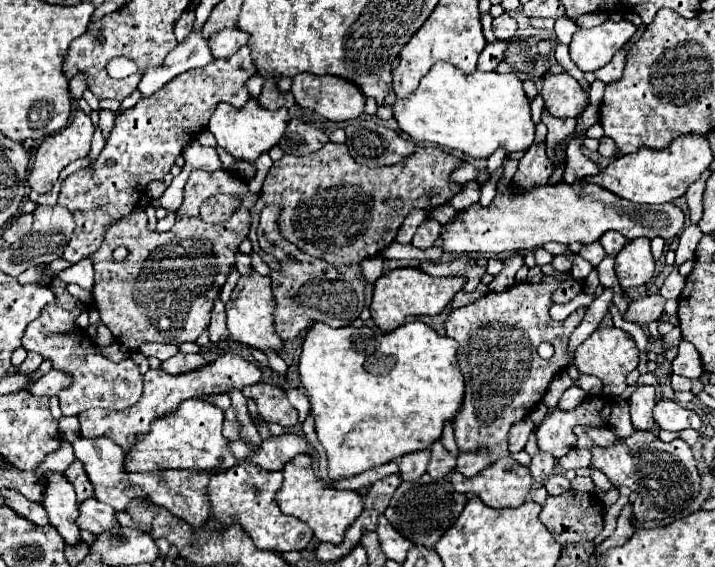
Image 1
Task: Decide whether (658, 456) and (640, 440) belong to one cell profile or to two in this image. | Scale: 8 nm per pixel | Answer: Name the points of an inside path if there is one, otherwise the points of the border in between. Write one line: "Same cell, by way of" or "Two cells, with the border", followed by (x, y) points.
Same cell, by way of (651, 458)

